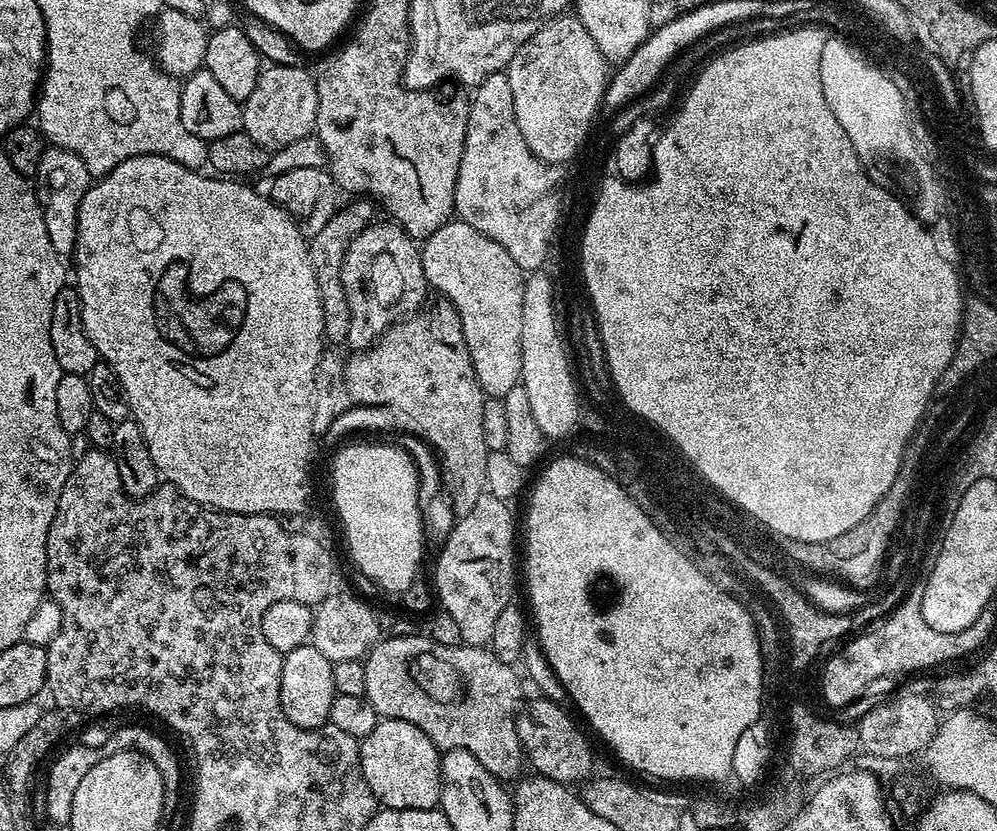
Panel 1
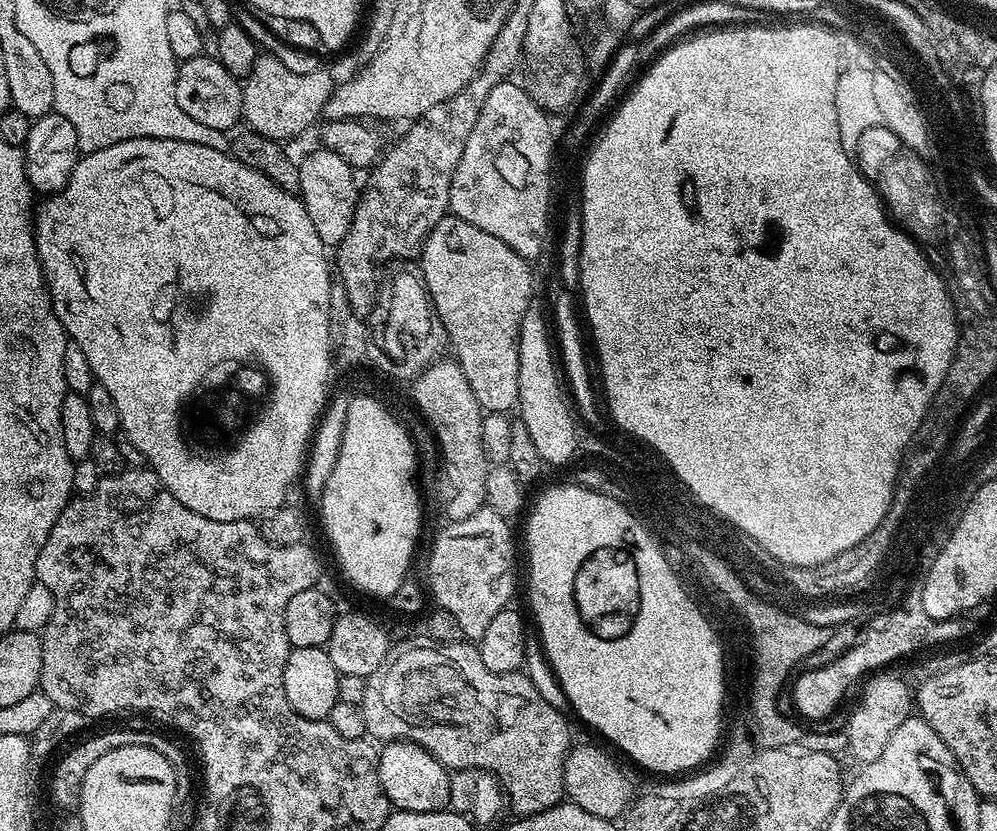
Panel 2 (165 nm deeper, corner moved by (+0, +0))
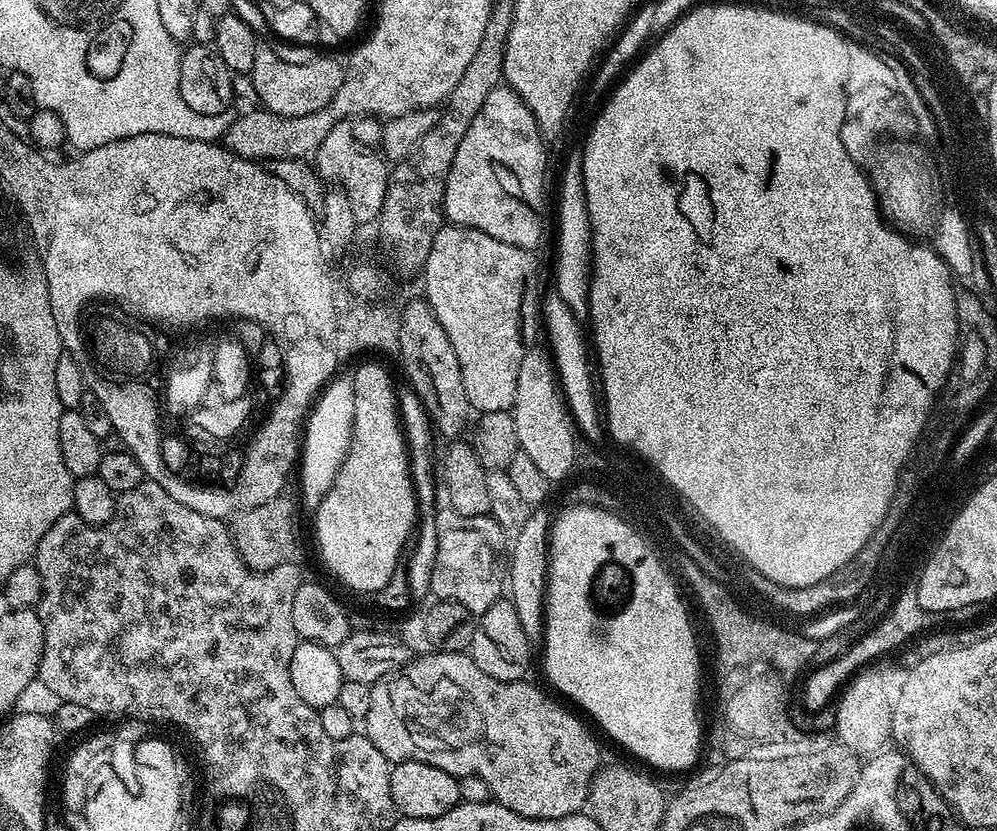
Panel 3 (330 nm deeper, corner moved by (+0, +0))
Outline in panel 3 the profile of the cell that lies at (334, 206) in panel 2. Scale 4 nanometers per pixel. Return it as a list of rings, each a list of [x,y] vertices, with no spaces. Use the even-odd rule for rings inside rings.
[[[348,116],[332,127],[314,154],[317,174],[350,198],[354,218],[361,225],[379,221],[382,202],[386,202],[390,164],[381,152],[381,127],[381,121],[374,116]]]

